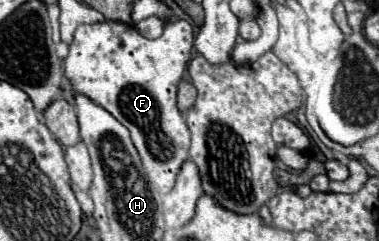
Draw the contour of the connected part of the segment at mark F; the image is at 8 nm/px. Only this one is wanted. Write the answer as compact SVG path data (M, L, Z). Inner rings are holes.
M184 19L168 23L158 39L142 37L132 25L102 21L80 25L66 57L64 73L74 91L88 95L130 131L150 183L160 193L174 187L176 175L188 159L190 131L176 107L176 91L194 55L192 47L194 29Z

